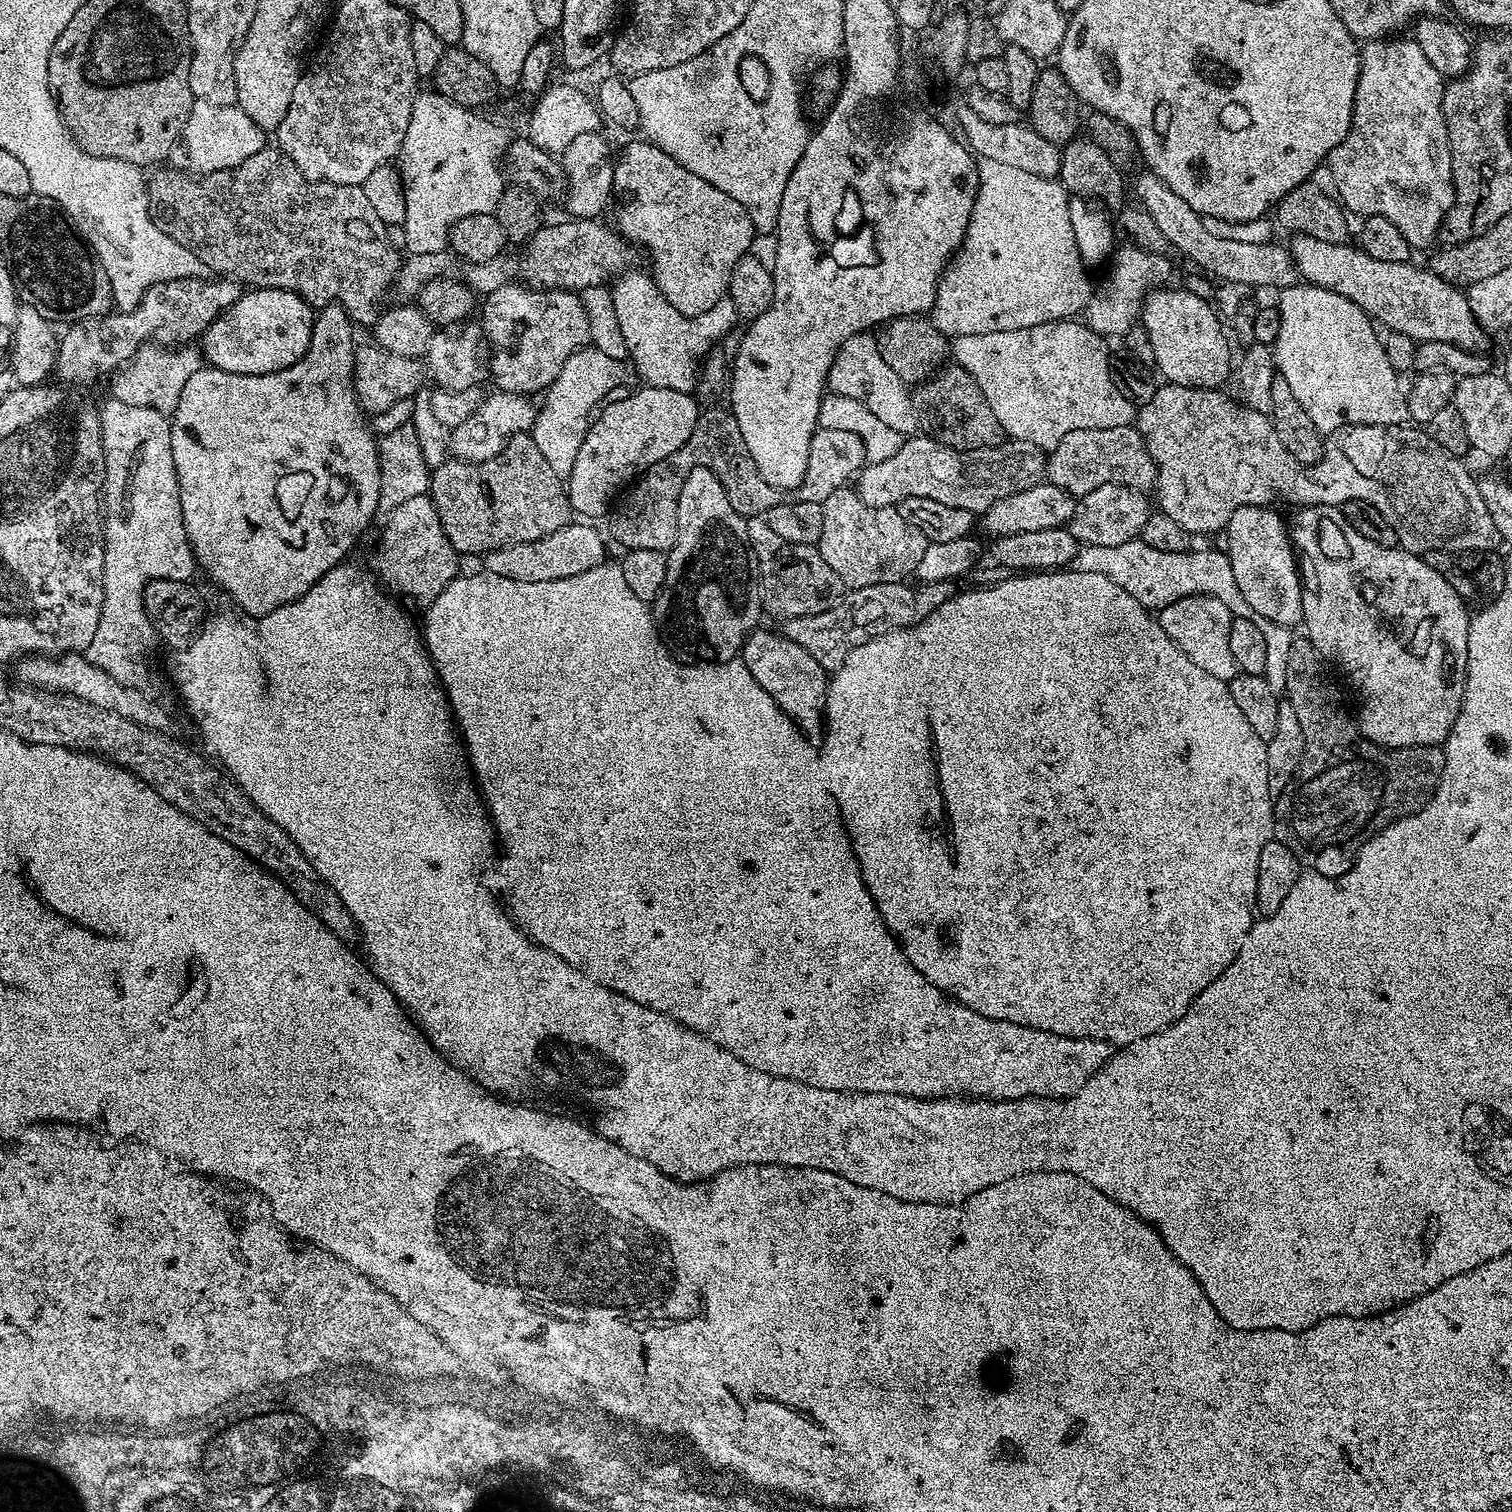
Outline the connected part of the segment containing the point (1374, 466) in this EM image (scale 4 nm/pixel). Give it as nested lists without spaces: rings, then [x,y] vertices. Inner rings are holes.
[[[1164,382],[1157,387],[1154,398],[1150,398],[1150,402],[1139,405],[1134,421],[1134,427],[1140,432],[1141,438],[1144,439],[1146,450],[1156,464],[1154,500],[1156,496],[1157,502],[1160,503],[1160,506],[1158,506],[1159,511],[1178,522],[1178,525],[1182,526],[1183,530],[1188,533],[1223,533],[1228,527],[1234,510],[1238,510],[1242,506],[1254,506],[1255,504],[1268,506],[1276,502],[1272,500],[1285,500],[1286,503],[1292,504],[1291,506],[1307,506],[1310,504],[1339,506],[1351,500],[1361,500],[1362,502],[1370,502],[1370,506],[1375,506],[1388,519],[1390,526],[1394,526],[1394,534],[1399,547],[1406,552],[1417,554],[1423,554],[1430,550],[1483,552],[1491,549],[1493,547],[1492,543],[1497,543],[1498,537],[1494,526],[1494,518],[1490,518],[1490,510],[1486,510],[1486,502],[1482,502],[1482,494],[1480,493],[1477,477],[1474,478],[1468,473],[1467,466],[1463,464],[1465,461],[1461,457],[1451,456],[1445,448],[1438,446],[1438,442],[1434,442],[1434,438],[1429,436],[1427,431],[1421,430],[1416,426],[1409,426],[1407,423],[1386,424],[1383,426],[1379,424],[1353,424],[1347,428],[1337,428],[1336,431],[1327,433],[1326,439],[1323,441],[1324,454],[1319,463],[1304,465],[1300,464],[1298,459],[1294,458],[1282,446],[1281,440],[1277,437],[1277,431],[1274,430],[1272,425],[1272,418],[1269,413],[1254,410],[1243,403],[1237,402],[1235,399],[1233,399],[1234,401],[1227,400],[1222,393],[1223,391],[1214,388],[1187,388],[1175,382]]]

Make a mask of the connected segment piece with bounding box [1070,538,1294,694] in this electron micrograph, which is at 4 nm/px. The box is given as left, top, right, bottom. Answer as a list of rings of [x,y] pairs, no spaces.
[[[1137,538],[1130,542],[1122,542],[1122,546],[1086,544],[1077,547],[1076,557],[1072,559],[1070,568],[1073,572],[1102,574],[1102,578],[1110,578],[1110,582],[1122,586],[1122,590],[1126,590],[1130,598],[1138,598],[1138,602],[1142,602],[1142,606],[1149,610],[1159,610],[1191,596],[1218,598],[1231,610],[1233,616],[1250,618],[1250,622],[1254,622],[1254,626],[1262,630],[1262,639],[1266,641],[1266,670],[1263,675],[1266,682],[1270,682],[1270,690],[1278,694],[1283,693],[1286,686],[1286,661],[1290,642],[1294,638],[1293,629],[1278,626],[1270,622],[1270,618],[1262,618],[1258,610],[1246,603],[1246,598],[1242,598],[1242,590],[1238,590],[1238,582],[1234,582],[1234,570],[1223,551],[1171,553],[1155,549],[1141,538]]]

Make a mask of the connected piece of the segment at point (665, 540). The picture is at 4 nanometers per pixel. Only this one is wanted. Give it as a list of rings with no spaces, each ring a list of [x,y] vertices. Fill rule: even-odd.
[[[727,407],[712,408],[709,412],[707,409],[701,411],[684,445],[668,459],[647,468],[635,481],[636,489],[607,513],[607,535],[612,535],[624,550],[656,550],[667,554],[676,541],[676,503],[680,487],[684,485],[684,477],[692,468],[709,468],[722,482],[730,498],[730,506],[734,506],[734,510],[738,510],[742,517],[756,518],[787,500],[823,504],[834,489],[845,487],[865,464],[866,450],[858,434],[850,434],[850,430],[817,427],[810,442],[810,458],[804,481],[789,492],[782,488],[771,488],[756,474],[756,467],[746,450],[746,442],[742,442],[738,422],[732,417],[731,411]]]

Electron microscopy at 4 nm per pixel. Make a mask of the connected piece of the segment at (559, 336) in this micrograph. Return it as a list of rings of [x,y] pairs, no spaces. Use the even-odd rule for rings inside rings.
[[[509,282],[498,286],[494,294],[483,297],[484,309],[479,309],[478,323],[484,329],[484,338],[488,341],[490,355],[488,371],[490,380],[499,391],[535,397],[547,390],[562,370],[566,360],[589,343],[588,315],[576,292],[557,292],[530,288],[520,282]]]

